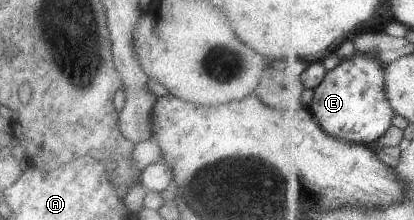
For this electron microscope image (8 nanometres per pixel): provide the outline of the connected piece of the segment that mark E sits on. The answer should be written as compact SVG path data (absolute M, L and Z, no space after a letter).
M353 55L343 59L308 95L306 104L319 125L333 137L373 147L376 147L379 137L393 126L397 115L385 91L385 65L379 63L377 57L371 59L371 55Z

